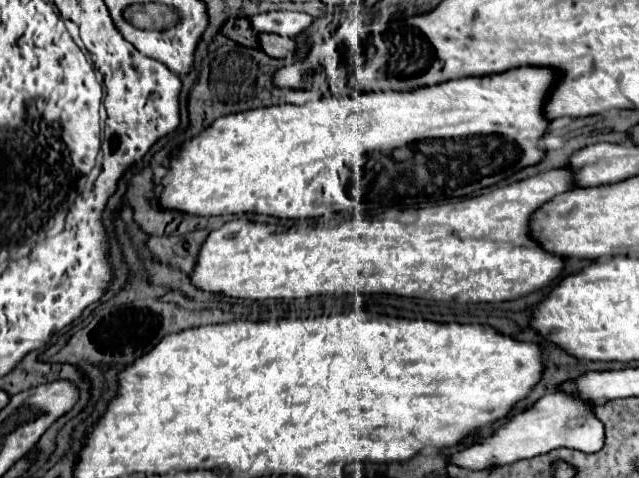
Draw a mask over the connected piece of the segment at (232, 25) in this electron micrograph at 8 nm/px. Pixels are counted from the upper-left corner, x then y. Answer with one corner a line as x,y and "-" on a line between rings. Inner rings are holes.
232,18
228,20
222,30
220,30
226,38
234,40
236,44
240,46
248,46
248,48
258,48
258,42
256,42
256,32
252,30
248,18

